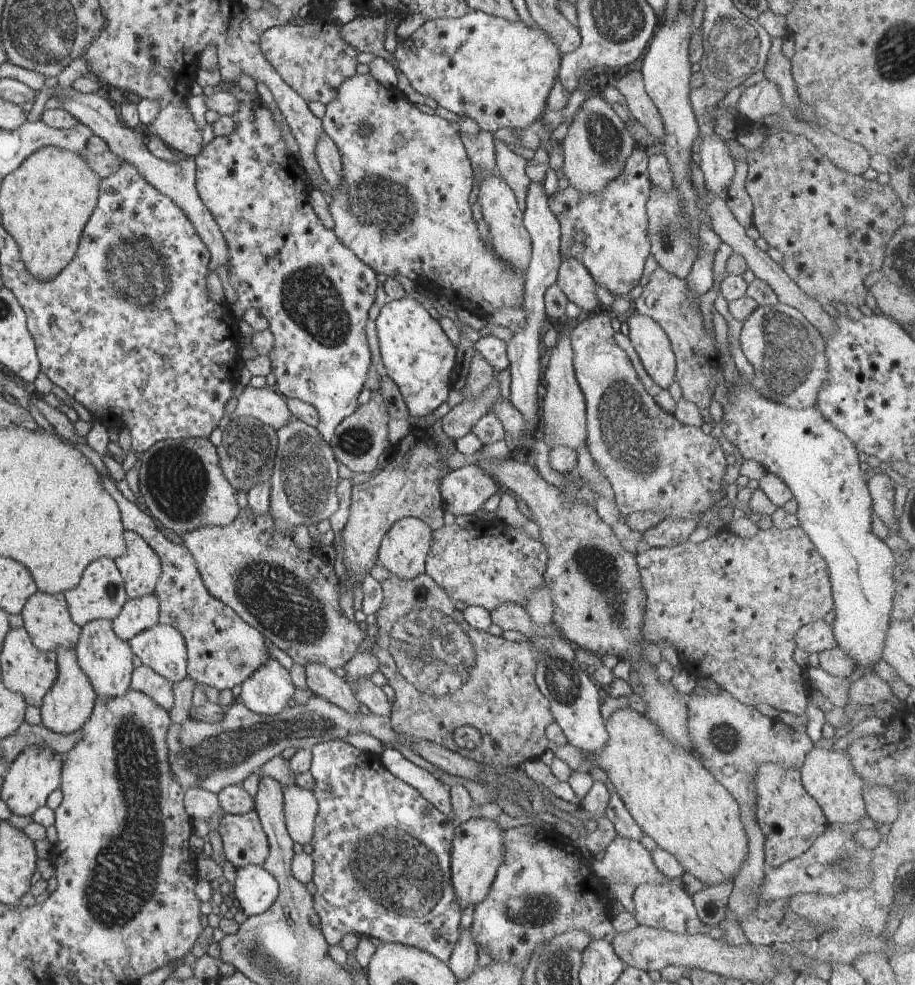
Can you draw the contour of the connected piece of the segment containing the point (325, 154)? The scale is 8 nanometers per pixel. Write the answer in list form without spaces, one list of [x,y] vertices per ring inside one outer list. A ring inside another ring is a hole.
[[[324,133],[314,148],[315,158],[327,188],[337,189],[342,184],[340,154],[335,143]]]

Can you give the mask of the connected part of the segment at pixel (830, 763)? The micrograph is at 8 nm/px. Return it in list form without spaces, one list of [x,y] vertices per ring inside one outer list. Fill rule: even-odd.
[[[813,747],[805,755],[798,771],[805,792],[819,806],[827,825],[856,823],[865,816],[862,799],[862,786],[865,782],[856,775],[847,752]]]

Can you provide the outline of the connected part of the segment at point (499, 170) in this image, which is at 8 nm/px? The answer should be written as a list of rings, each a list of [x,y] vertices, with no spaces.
[[[493,138],[492,142],[495,150],[495,172],[513,191],[517,206],[523,211],[527,185],[530,183],[525,172],[528,162],[509,150],[505,143],[498,139]]]

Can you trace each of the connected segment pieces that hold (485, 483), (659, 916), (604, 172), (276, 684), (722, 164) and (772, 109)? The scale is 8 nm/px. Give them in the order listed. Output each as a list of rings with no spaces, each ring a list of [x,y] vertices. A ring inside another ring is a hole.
[[[470,462],[444,474],[438,486],[442,507],[453,516],[475,514],[497,490],[498,484]]]
[[[678,882],[667,884],[642,884],[633,889],[632,902],[634,904],[633,916],[638,925],[653,927],[675,933],[676,935],[694,935],[701,933],[715,940],[723,940],[724,930],[719,925],[704,925],[692,903],[692,897],[678,886]]]
[[[590,94],[574,114],[560,146],[563,148],[563,174],[568,185],[579,192],[593,194],[623,168],[636,142],[628,133],[625,123],[611,109],[611,105]]]
[[[267,657],[240,684],[237,701],[261,714],[278,713],[293,694],[288,671],[275,659]]]
[[[715,135],[697,139],[694,147],[699,153],[699,170],[703,175],[705,188],[715,196],[725,199],[733,180],[734,161],[729,157],[723,141]]]
[[[765,78],[748,86],[737,101],[737,112],[752,121],[759,121],[763,116],[779,114],[783,107],[784,102],[778,86]]]

